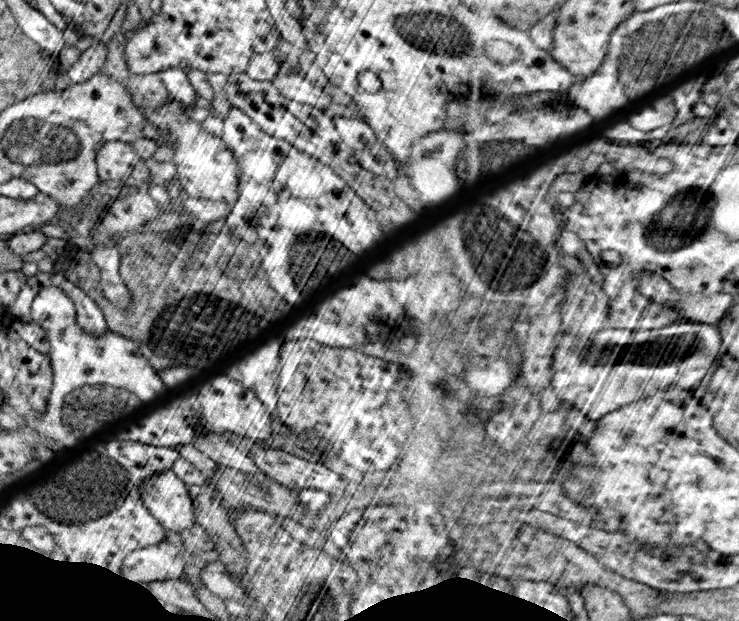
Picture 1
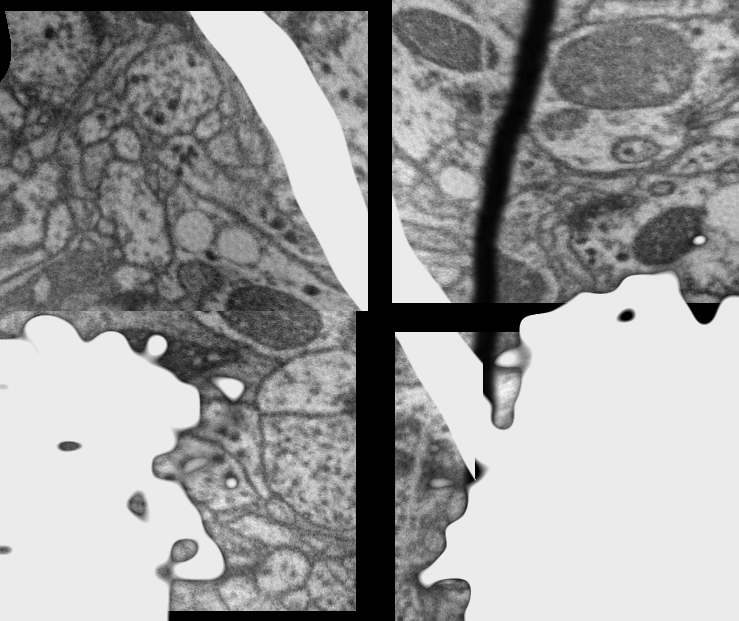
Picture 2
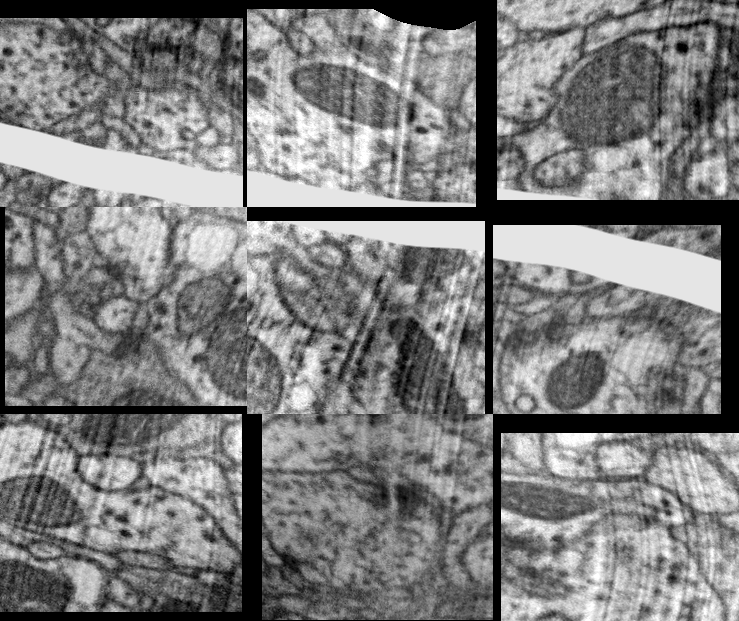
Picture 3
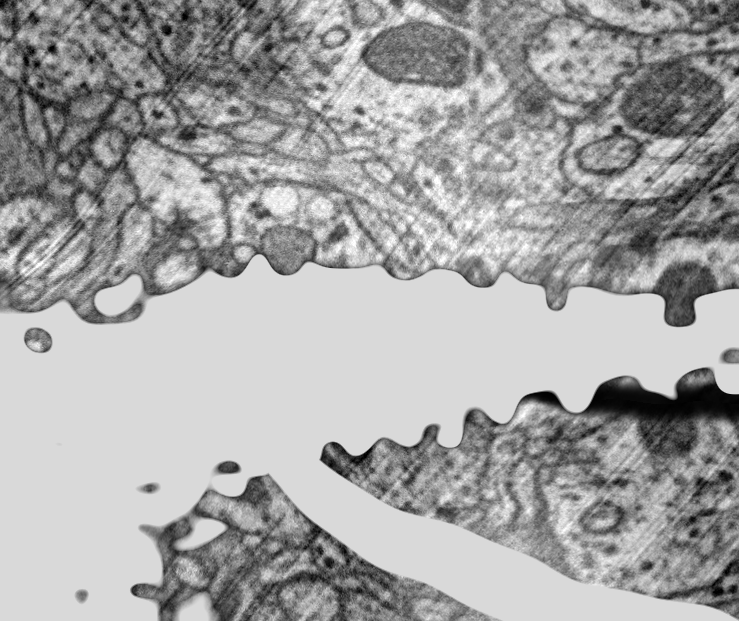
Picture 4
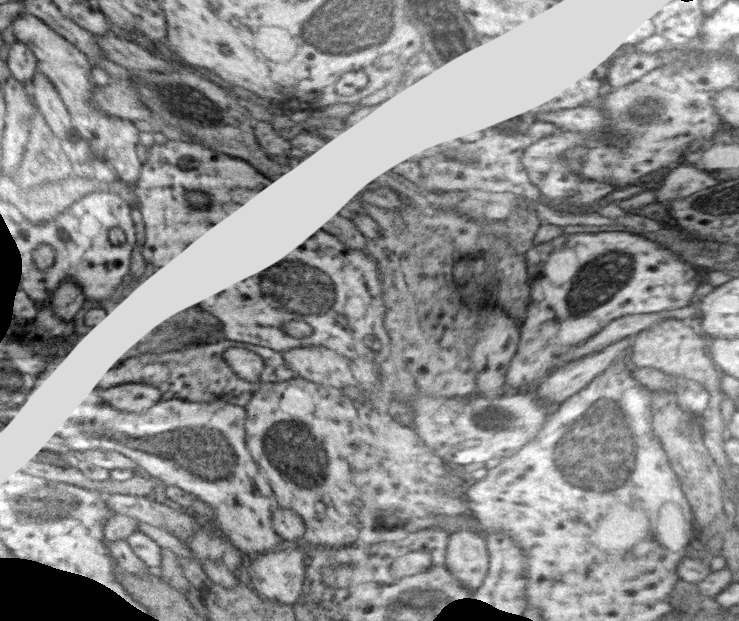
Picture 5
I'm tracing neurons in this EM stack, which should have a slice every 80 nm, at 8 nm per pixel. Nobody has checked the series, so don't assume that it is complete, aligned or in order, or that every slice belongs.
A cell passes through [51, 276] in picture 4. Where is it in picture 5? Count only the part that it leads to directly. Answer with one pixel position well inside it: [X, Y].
[17, 102]

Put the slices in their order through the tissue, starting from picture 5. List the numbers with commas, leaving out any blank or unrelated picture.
5, 4, 3, 2, 1

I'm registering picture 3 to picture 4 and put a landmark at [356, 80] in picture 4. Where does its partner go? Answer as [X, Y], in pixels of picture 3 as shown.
[283, 102]

